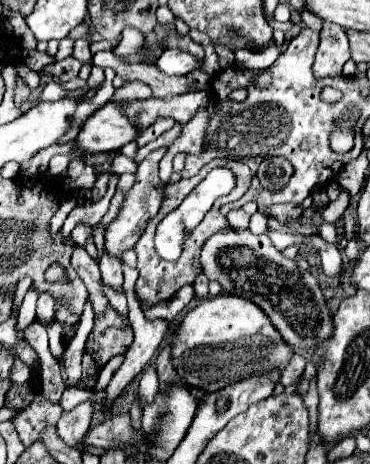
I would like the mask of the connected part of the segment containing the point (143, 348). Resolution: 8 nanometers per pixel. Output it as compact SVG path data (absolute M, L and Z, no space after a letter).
M122 263L123 274L124 274L124 291L127 298L128 304L128 319L130 319L130 323L132 323L132 329L134 329L134 341L132 341L132 347L128 349L128 353L126 353L126 359L124 359L124 363L122 363L122 367L114 373L114 377L112 377L112 381L110 381L110 385L108 385L108 395L106 395L106 405L110 407L112 405L112 401L122 393L122 389L150 363L150 359L154 357L154 353L158 351L158 347L160 347L160 343L164 341L164 337L168 335L168 331L170 331L170 323L164 323L164 319L154 319L154 321L148 321L146 317L144 317L144 313L138 309L138 303L136 303L136 295L134 292L135 282L138 279L139 272L136 268L129 268L125 263Z

